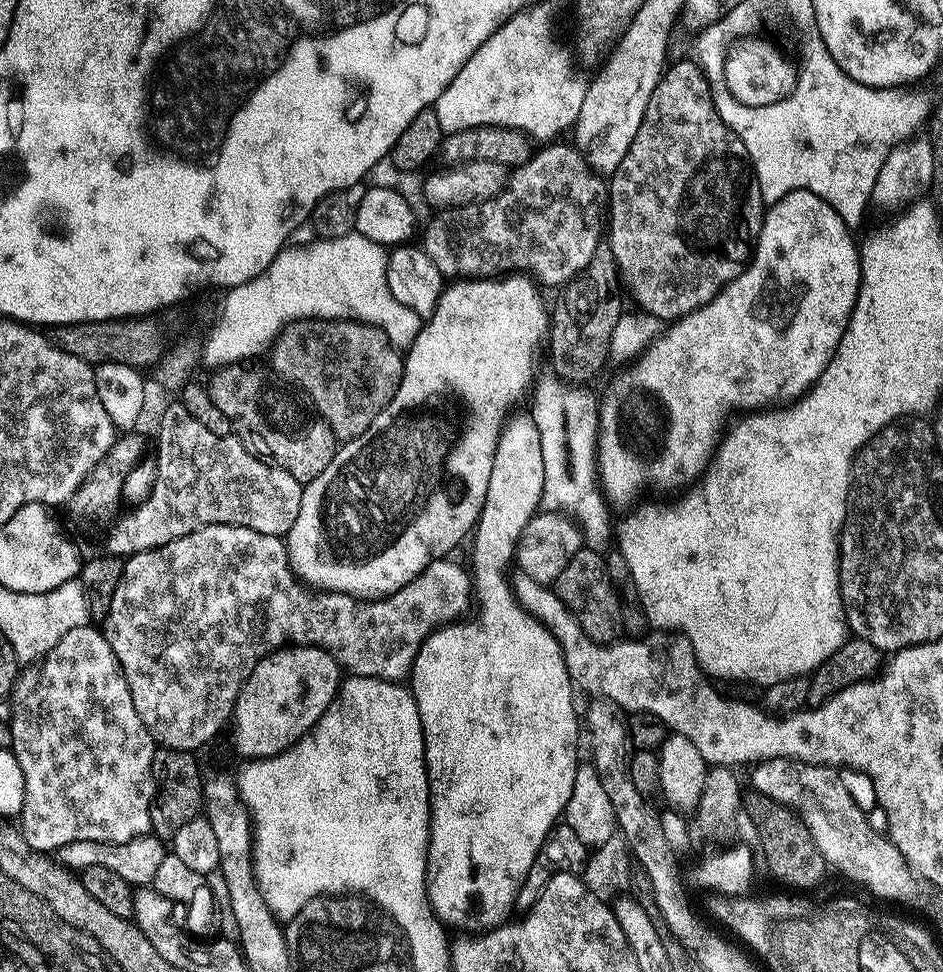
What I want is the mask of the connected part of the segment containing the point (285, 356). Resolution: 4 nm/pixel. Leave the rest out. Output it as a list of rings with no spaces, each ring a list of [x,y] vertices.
[[[298,320],[271,345],[272,366],[288,380],[300,379],[316,403],[315,411],[332,427],[337,441],[351,440],[373,427],[376,415],[394,398],[404,373],[404,356],[380,328],[358,320]]]

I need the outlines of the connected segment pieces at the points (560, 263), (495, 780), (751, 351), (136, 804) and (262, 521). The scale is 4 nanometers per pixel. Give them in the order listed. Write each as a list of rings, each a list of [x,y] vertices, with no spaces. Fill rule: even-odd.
[[[552,142],[541,147],[544,149],[534,153],[514,172],[511,183],[494,198],[461,208],[445,208],[427,221],[429,224],[424,232],[422,247],[430,262],[438,266],[445,278],[487,280],[505,274],[523,274],[541,285],[564,284],[593,263],[592,255],[596,247],[602,244],[602,216],[600,220],[596,196],[603,192],[605,195],[606,184],[599,173],[589,168],[584,156],[571,143],[560,143]]]
[[[524,422],[518,424],[518,426],[510,426],[505,423],[503,428],[508,432],[508,440],[510,440],[510,446],[512,448],[496,448],[496,472],[492,472],[492,492],[488,492],[488,501],[484,504],[484,524],[480,524],[479,530],[474,532],[474,540],[476,539],[476,545],[472,548],[472,564],[476,567],[476,576],[474,572],[474,596],[478,601],[480,600],[480,617],[477,620],[472,620],[469,624],[465,622],[453,622],[445,625],[443,628],[437,629],[432,632],[431,635],[427,636],[422,642],[422,646],[418,650],[418,654],[414,658],[412,663],[412,671],[410,673],[410,691],[412,696],[416,700],[418,706],[418,714],[422,718],[422,730],[424,731],[424,761],[428,767],[428,797],[432,799],[432,823],[428,825],[428,901],[432,903],[432,914],[440,920],[440,923],[447,926],[449,929],[461,928],[461,933],[464,934],[483,934],[492,931],[493,928],[499,928],[501,924],[505,923],[509,919],[508,916],[512,912],[512,903],[516,900],[516,895],[520,892],[520,887],[524,884],[524,879],[528,876],[528,871],[535,866],[536,860],[538,864],[538,857],[541,855],[544,847],[544,840],[548,837],[548,833],[556,827],[558,821],[563,817],[564,807],[566,802],[570,802],[570,790],[574,790],[574,778],[576,777],[576,770],[578,767],[578,761],[581,759],[580,752],[576,749],[576,743],[580,740],[580,732],[582,736],[582,724],[576,721],[576,704],[572,701],[572,684],[574,685],[573,677],[568,675],[568,667],[564,661],[564,655],[562,654],[558,642],[550,635],[548,629],[543,625],[540,625],[533,620],[516,602],[514,601],[511,589],[504,586],[504,576],[500,573],[500,568],[504,568],[508,563],[512,564],[514,560],[514,553],[517,547],[517,539],[526,527],[527,523],[530,522],[528,512],[532,512],[532,504],[536,503],[536,496],[540,494],[540,479],[536,475],[536,447],[534,446],[534,430],[530,428],[524,428]]]
[[[799,188],[787,194],[771,205],[764,213],[764,221],[756,239],[756,247],[752,249],[752,258],[747,265],[740,269],[740,273],[721,287],[720,291],[706,301],[705,304],[685,313],[676,320],[676,325],[663,340],[661,351],[655,349],[649,353],[650,366],[660,368],[656,372],[656,392],[660,392],[660,416],[665,419],[660,423],[658,434],[651,441],[652,444],[652,484],[656,488],[680,488],[691,480],[699,481],[705,475],[708,463],[712,460],[712,451],[720,440],[720,431],[728,420],[731,412],[752,414],[757,410],[768,410],[773,406],[784,406],[795,402],[816,383],[817,376],[822,375],[826,366],[832,361],[836,353],[838,342],[844,331],[848,329],[848,319],[856,305],[860,293],[860,254],[858,244],[852,241],[853,233],[844,225],[840,215],[826,203],[821,196]]]
[[[95,626],[70,630],[41,660],[25,668],[10,693],[10,751],[18,758],[24,775],[24,805],[18,828],[25,844],[34,852],[52,854],[70,842],[102,840],[121,844],[149,835],[150,806],[156,793],[152,759],[157,745],[142,718],[138,718],[138,710],[134,710],[130,686],[103,631]]]
[[[186,409],[182,412],[176,412],[176,416],[180,416],[180,424],[171,423],[171,437],[180,437],[180,440],[184,440],[184,436],[188,436],[188,444],[192,444],[189,462],[187,463],[187,476],[184,476],[184,488],[180,488],[180,496],[168,496],[168,500],[176,500],[176,516],[180,516],[180,520],[184,520],[184,524],[192,524],[192,520],[196,520],[196,516],[200,516],[200,520],[213,520],[215,524],[237,524],[238,526],[246,526],[250,530],[258,530],[258,534],[287,537],[288,531],[292,529],[298,518],[298,510],[302,506],[304,484],[296,480],[294,474],[290,474],[285,468],[281,468],[267,459],[264,459],[265,461],[259,460],[254,453],[248,452],[247,446],[239,440],[239,435],[219,436],[214,434],[210,430],[206,430],[206,426],[202,426],[202,422],[194,419]],[[188,504],[192,504],[192,512],[196,512],[196,516],[188,516]]]

